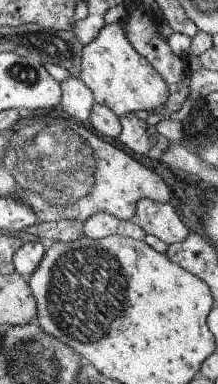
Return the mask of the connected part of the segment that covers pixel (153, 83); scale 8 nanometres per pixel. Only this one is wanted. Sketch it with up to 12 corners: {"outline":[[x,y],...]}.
{"outline":[[106,24],[80,79],[118,117],[165,107],[168,84]]}

